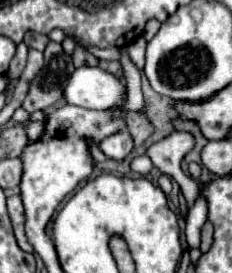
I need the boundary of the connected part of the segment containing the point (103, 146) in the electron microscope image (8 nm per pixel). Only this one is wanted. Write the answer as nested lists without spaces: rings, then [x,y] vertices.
[[[122,130],[118,134],[112,134],[108,138],[104,138],[100,142],[100,150],[110,158],[110,160],[116,160],[116,162],[122,162],[130,152],[132,152],[132,136]]]

